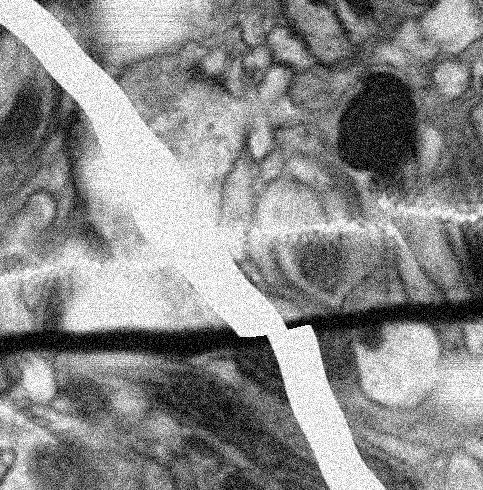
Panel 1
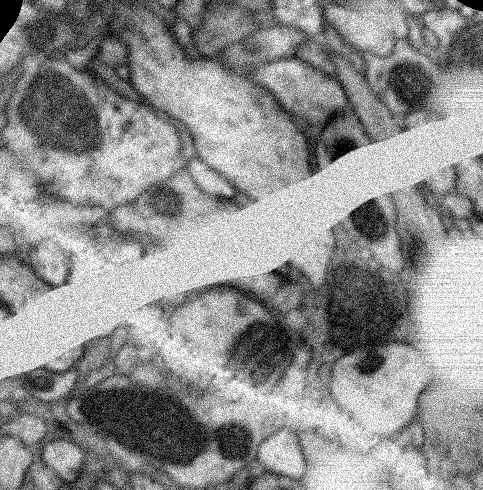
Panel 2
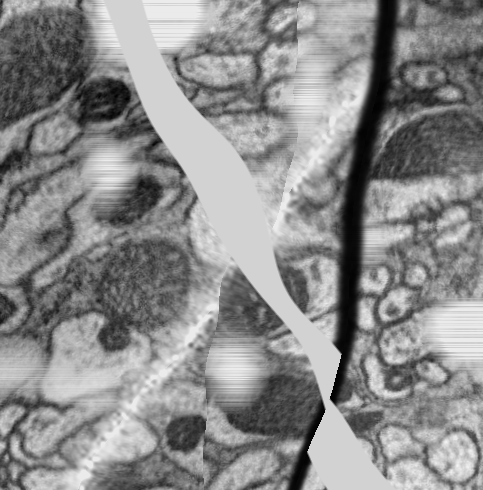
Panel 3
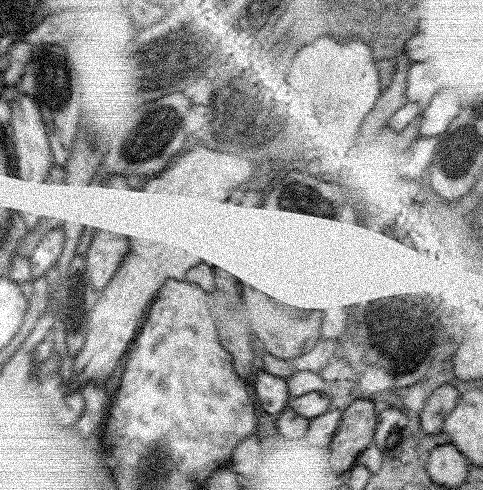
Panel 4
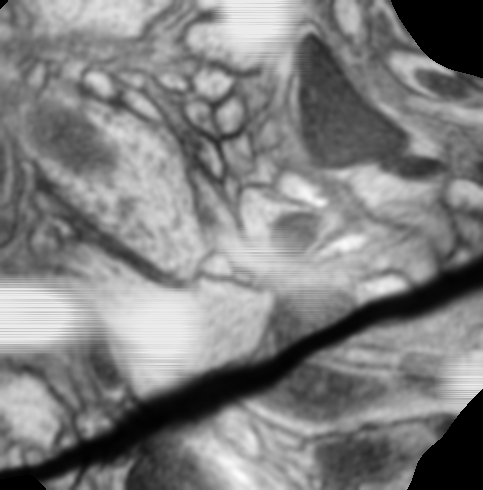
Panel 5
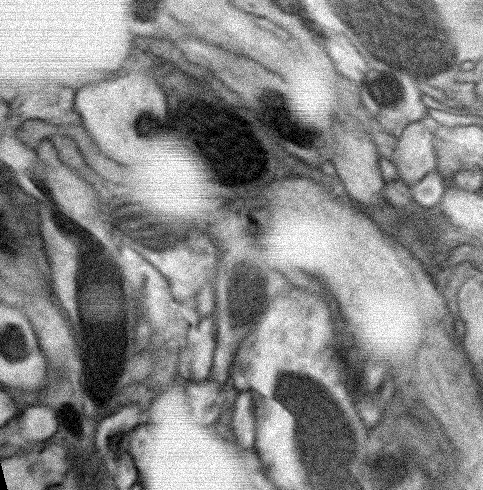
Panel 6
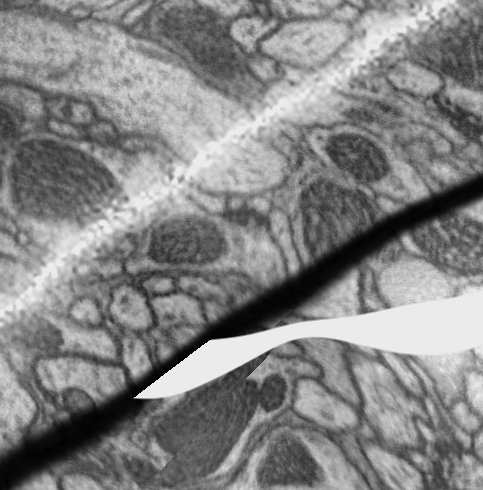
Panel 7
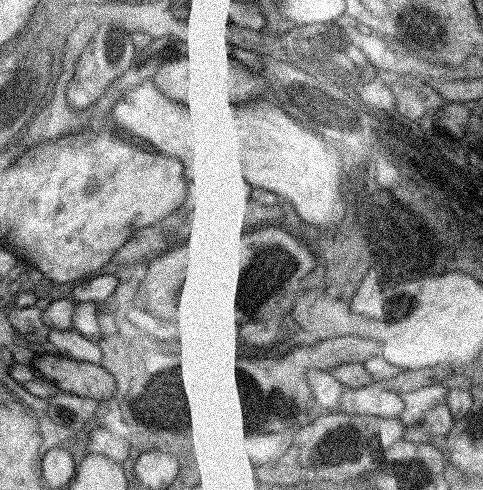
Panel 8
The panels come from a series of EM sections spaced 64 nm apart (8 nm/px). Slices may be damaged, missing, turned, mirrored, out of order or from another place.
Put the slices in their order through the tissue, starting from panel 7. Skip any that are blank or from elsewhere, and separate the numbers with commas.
7, 6, 3, 2, 5, 4, 1, 8

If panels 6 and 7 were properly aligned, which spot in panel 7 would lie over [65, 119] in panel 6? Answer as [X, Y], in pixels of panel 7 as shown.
[339, 354]

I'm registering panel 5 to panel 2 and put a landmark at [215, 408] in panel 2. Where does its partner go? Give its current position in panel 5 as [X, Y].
[374, 181]

